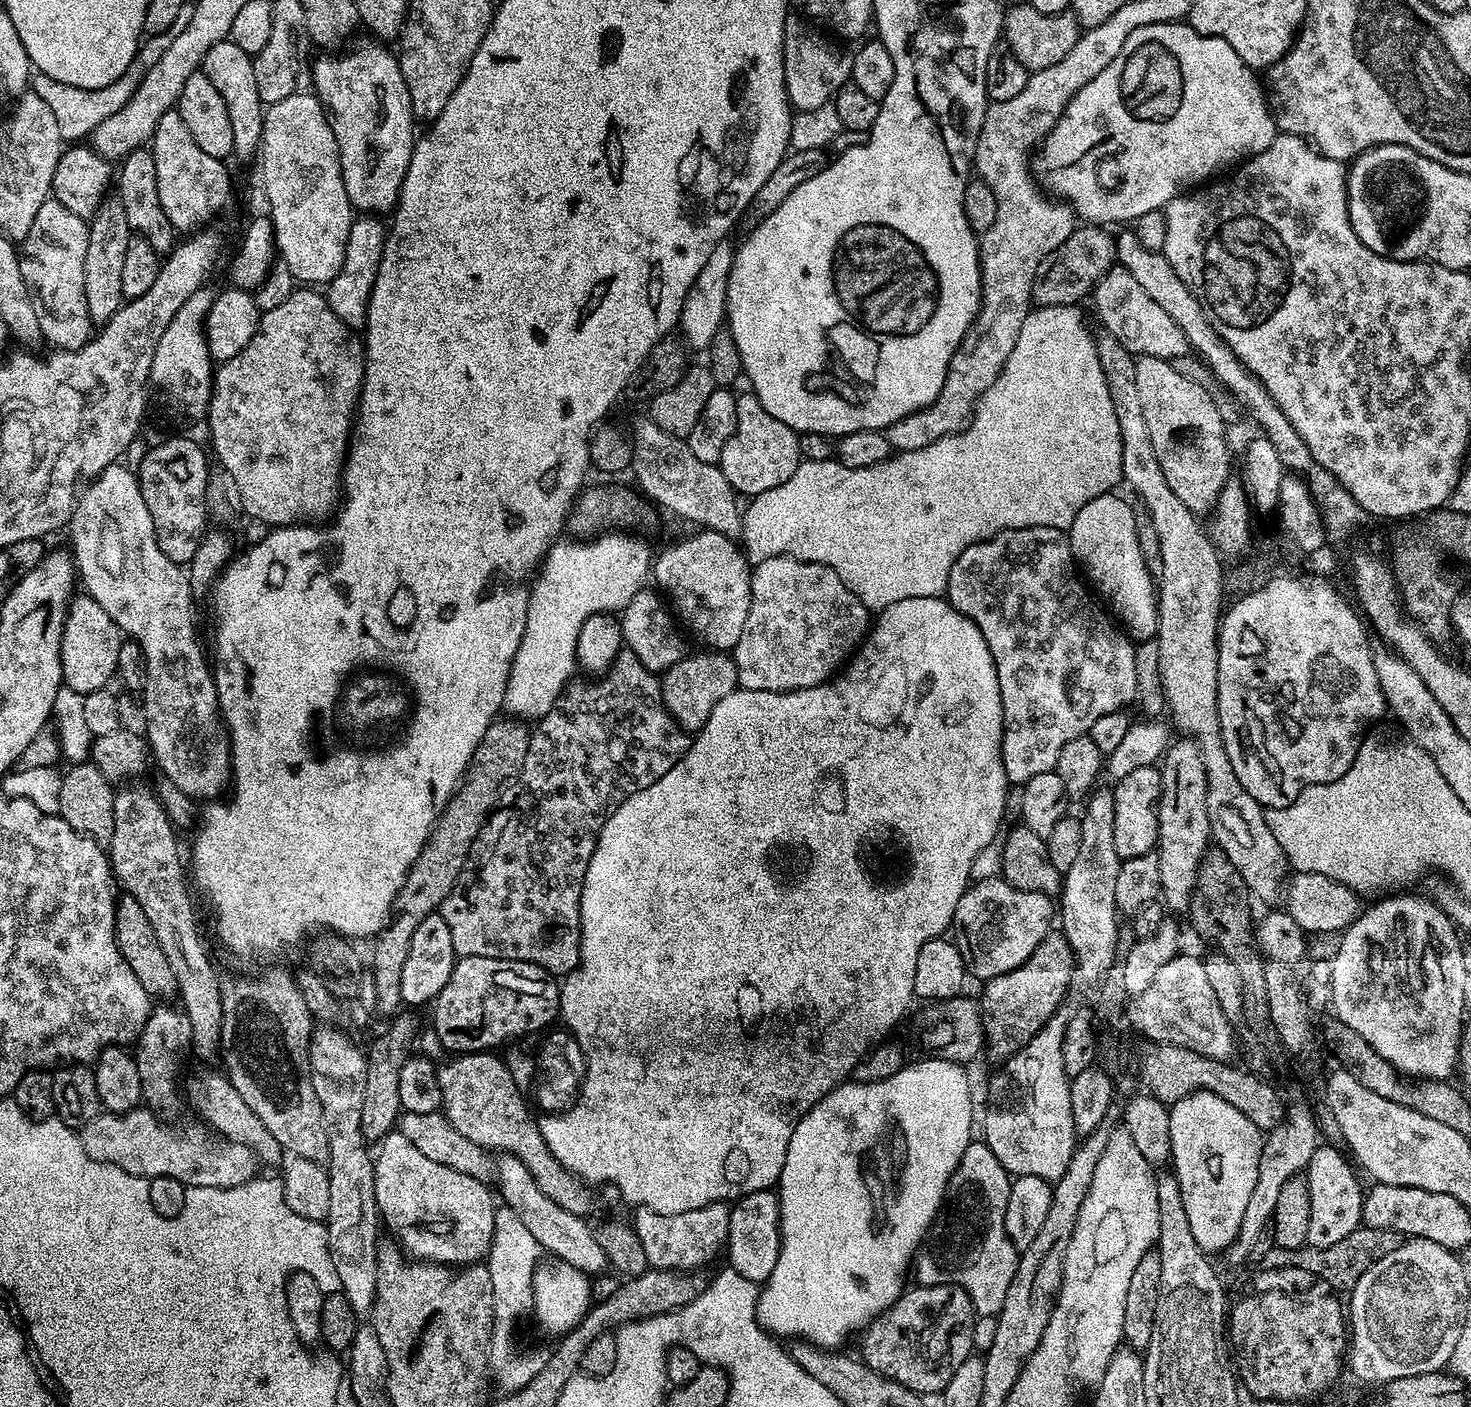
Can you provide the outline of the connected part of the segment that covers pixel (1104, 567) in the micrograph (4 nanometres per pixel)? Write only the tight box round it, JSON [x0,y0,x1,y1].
[1066,495,1158,642]

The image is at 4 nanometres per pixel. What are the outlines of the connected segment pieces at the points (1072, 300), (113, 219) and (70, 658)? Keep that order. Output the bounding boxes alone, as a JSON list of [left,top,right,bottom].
[[1032,226,1117,308],[86,195,134,325],[60,595,122,694]]

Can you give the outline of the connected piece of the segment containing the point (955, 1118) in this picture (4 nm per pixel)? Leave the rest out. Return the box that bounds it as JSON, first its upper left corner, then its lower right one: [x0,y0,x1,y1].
[756,1058,973,1350]

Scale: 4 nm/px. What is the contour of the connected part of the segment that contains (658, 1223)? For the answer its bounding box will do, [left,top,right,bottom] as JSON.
[634,1203,728,1272]

